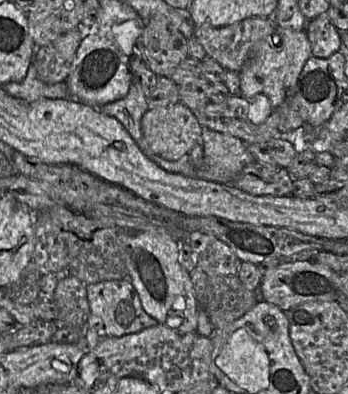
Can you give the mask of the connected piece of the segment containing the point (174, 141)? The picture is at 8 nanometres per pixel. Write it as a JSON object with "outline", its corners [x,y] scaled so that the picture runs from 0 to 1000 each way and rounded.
{"outline":[[[520,259],[428,277],[405,322],[437,386],[483,409],[514,406],[578,360],[580,320],[560,287]]]}

